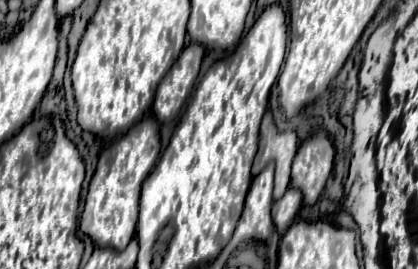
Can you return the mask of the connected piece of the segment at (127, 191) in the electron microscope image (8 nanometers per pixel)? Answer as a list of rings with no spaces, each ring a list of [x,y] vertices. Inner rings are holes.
[[[144,117],[136,125],[132,125],[126,135],[116,137],[104,151],[104,155],[100,155],[96,173],[90,181],[86,205],[80,215],[80,229],[92,237],[96,247],[112,247],[120,251],[128,245],[128,239],[132,239],[138,219],[140,185],[156,165],[158,153],[158,121],[152,117]]]

